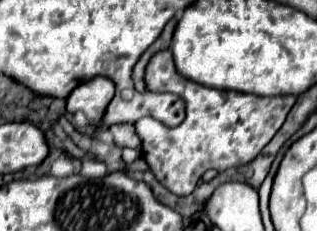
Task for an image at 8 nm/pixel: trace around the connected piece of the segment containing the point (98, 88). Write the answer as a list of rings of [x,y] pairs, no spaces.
[[[99,75],[89,83],[81,83],[67,97],[67,111],[83,111],[93,125],[101,125],[101,117],[115,95],[115,83]]]

